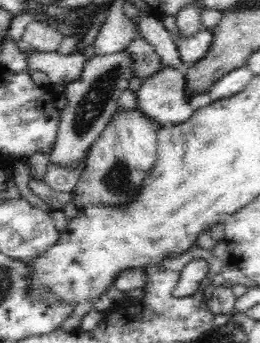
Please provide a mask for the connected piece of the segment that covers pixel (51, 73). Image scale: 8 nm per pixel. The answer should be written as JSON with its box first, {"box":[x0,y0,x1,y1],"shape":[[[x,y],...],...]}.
{"box":[28,52,87,91],"shape":[[[57,52],[28,53],[29,71],[44,71],[49,76],[51,87],[55,91],[65,84],[66,80],[75,78],[87,59],[83,53],[73,52],[71,55],[60,55]]]}

